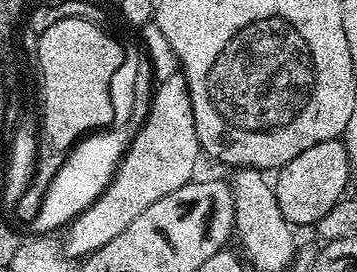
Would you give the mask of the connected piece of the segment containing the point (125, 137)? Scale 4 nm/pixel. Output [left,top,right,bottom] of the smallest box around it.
[30,60,155,235]

